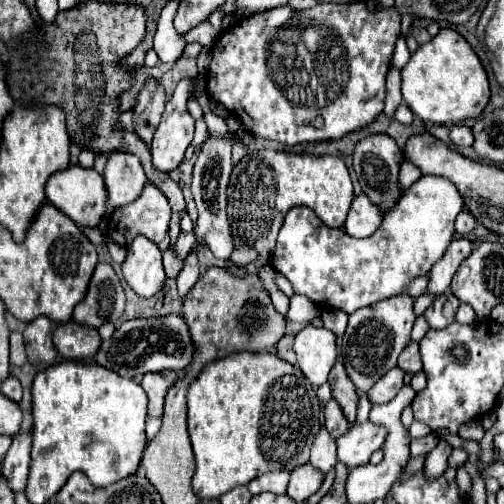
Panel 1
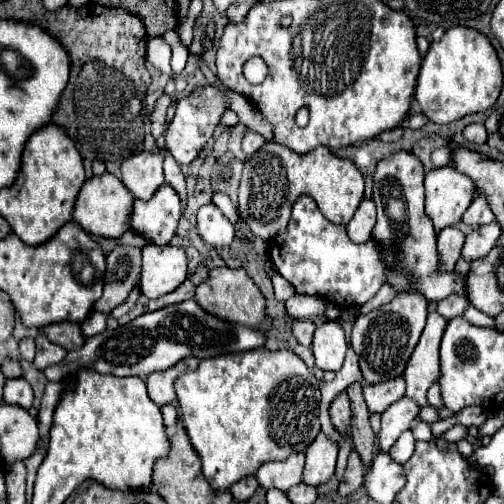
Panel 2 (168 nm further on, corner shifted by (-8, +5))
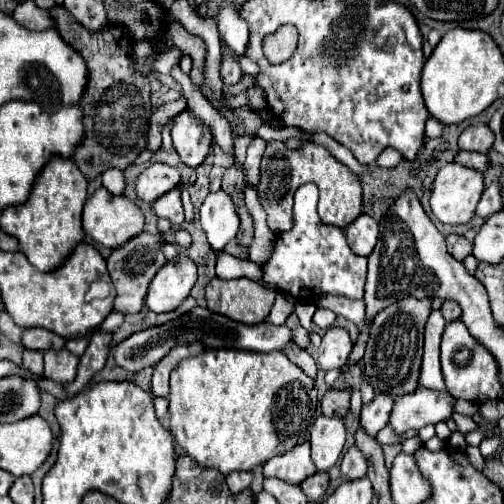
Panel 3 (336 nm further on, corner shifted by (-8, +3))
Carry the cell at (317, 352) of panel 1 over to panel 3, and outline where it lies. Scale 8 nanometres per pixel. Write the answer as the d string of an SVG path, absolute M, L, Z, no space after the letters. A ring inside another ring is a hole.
M328 328L328 332L322 336L318 364L324 370L340 369L346 363L350 350L352 350L352 344L350 344L348 330Z

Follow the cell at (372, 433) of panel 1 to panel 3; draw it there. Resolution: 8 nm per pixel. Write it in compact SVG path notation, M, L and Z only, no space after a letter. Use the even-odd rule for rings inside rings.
M418 388L412 394L398 396L390 416L390 426L396 432L410 428L420 430L426 424L446 422L454 414L454 398L448 392Z

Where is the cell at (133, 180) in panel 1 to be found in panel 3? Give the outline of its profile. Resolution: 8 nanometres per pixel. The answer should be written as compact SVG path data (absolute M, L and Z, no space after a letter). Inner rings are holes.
M158 162L140 174L136 182L136 194L144 202L154 202L166 192L170 192L178 182L180 182L178 168Z

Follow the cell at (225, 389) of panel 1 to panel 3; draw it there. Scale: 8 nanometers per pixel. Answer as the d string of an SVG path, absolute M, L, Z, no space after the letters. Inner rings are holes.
M208 348L204 350L202 354L198 354L196 358L184 358L174 370L172 370L172 376L170 376L170 394L168 394L168 400L170 400L170 432L174 434L176 442L186 450L186 454L196 460L202 468L216 468L220 470L224 476L234 472L234 470L252 470L254 466L258 464L264 464L266 460L286 452L286 450L292 450L298 442L304 442L308 440L308 432L310 432L310 426L316 418L316 412L318 412L318 388L316 388L316 382L312 378L308 378L296 364L292 364L288 360L286 354L282 352L246 352L246 350L224 350L224 348Z

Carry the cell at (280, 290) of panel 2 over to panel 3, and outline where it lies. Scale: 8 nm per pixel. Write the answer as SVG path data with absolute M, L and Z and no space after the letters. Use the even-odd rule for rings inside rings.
M220 252L218 254L218 262L216 262L216 276L222 280L232 280L232 278L240 278L240 276L248 276L250 280L256 280L260 284L264 284L264 280L260 278L260 266L250 262L250 260L238 260L234 256L230 256L228 252Z

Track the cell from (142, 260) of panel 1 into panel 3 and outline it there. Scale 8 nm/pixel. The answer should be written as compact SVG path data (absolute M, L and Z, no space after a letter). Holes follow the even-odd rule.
M182 254L178 260L168 262L156 274L146 296L146 306L158 314L172 312L186 300L194 284L196 284L196 264Z

